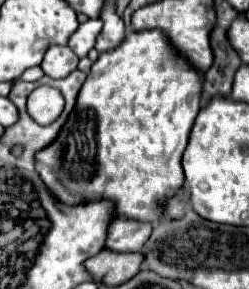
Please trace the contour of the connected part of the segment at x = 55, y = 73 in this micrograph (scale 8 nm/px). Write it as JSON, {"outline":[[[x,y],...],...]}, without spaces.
{"outline":[[[50,47],[40,67],[48,77],[64,79],[76,69],[76,65],[78,65],[78,57],[70,47]]]}

